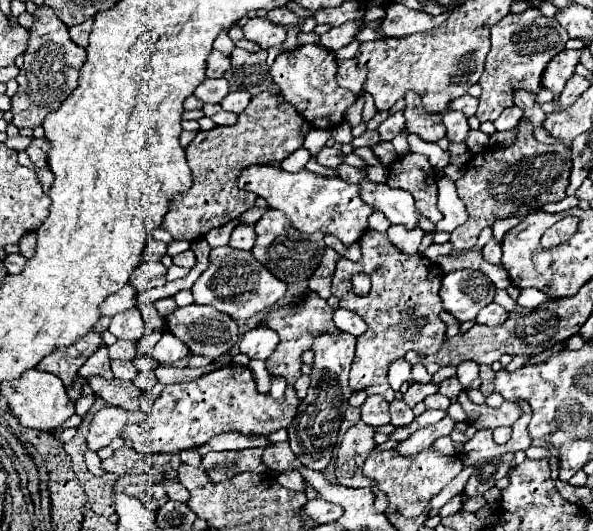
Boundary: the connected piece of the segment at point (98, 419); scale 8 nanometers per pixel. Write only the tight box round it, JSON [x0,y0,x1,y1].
[86,405,128,451]

